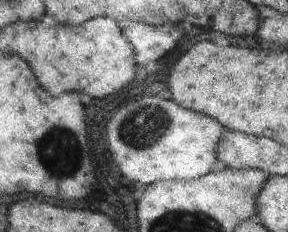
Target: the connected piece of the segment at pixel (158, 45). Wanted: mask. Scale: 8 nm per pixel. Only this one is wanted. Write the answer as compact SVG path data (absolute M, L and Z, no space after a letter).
M130 22L122 30L122 34L134 46L138 64L148 64L162 58L164 54L174 50L182 38L182 30L178 24L148 26L142 22Z

